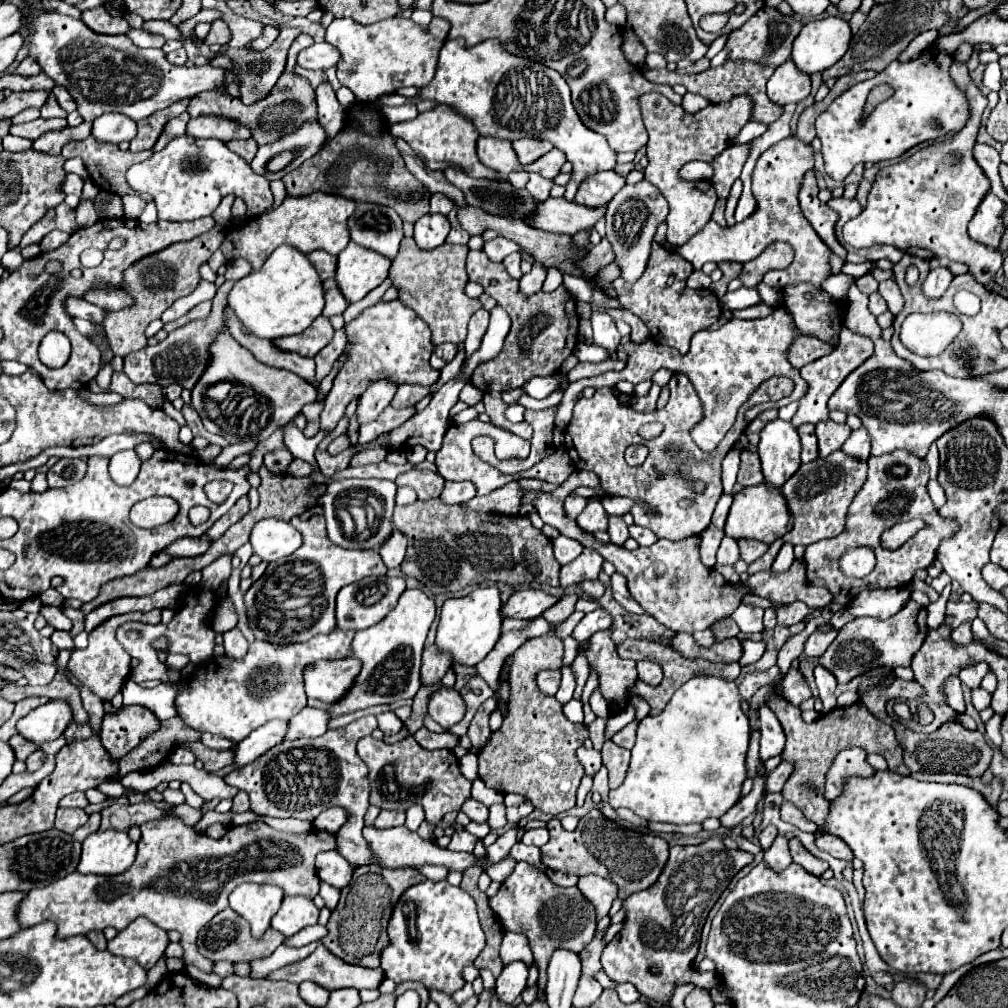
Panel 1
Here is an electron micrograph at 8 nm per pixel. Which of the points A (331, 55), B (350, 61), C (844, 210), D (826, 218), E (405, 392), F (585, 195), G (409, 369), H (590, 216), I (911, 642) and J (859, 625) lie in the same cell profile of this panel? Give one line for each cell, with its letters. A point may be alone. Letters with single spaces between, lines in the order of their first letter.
A
B
C
D
E
F
G
H
I J

